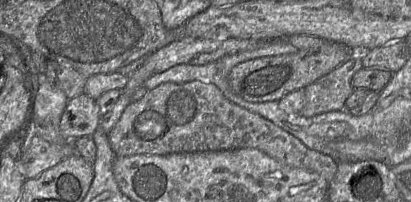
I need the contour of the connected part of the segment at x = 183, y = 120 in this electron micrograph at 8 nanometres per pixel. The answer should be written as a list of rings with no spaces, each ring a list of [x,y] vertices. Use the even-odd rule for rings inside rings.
[[[197,80],[182,84],[167,82],[149,90],[143,98],[132,101],[125,108],[120,119],[107,136],[117,157],[136,154],[167,155],[171,153],[256,148],[285,165],[317,172],[328,183],[332,181],[338,168],[338,161],[332,156],[308,148],[297,137],[270,120],[231,102],[216,85]]]

